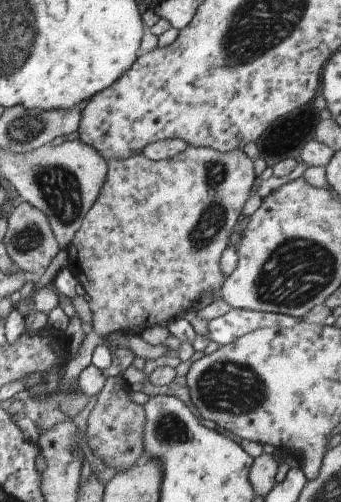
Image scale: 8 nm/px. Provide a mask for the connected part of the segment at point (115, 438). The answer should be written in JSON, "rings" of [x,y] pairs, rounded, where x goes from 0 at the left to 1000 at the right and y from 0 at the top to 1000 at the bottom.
{"rings":[[[361,747],[311,755],[302,777],[284,789],[258,827],[255,886],[287,896],[282,906],[302,910],[302,922],[314,930],[337,930],[346,938],[378,934],[422,912],[419,904],[428,902],[419,890],[419,855],[428,843],[422,807],[402,807],[387,799]]]}

